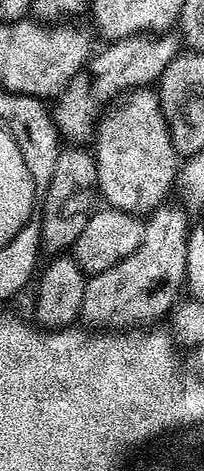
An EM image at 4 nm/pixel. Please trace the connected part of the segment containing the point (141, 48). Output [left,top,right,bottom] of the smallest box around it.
[51,32,183,144]

